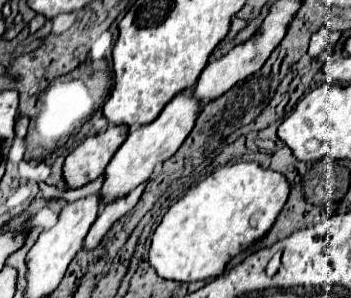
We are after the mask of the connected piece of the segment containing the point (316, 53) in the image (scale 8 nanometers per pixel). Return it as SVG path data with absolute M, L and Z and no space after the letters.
M323 26L319 32L315 32L313 36L311 36L311 44L309 44L309 56L313 56L313 58L319 58L325 50L329 50L331 48L331 28L327 28L327 26Z

